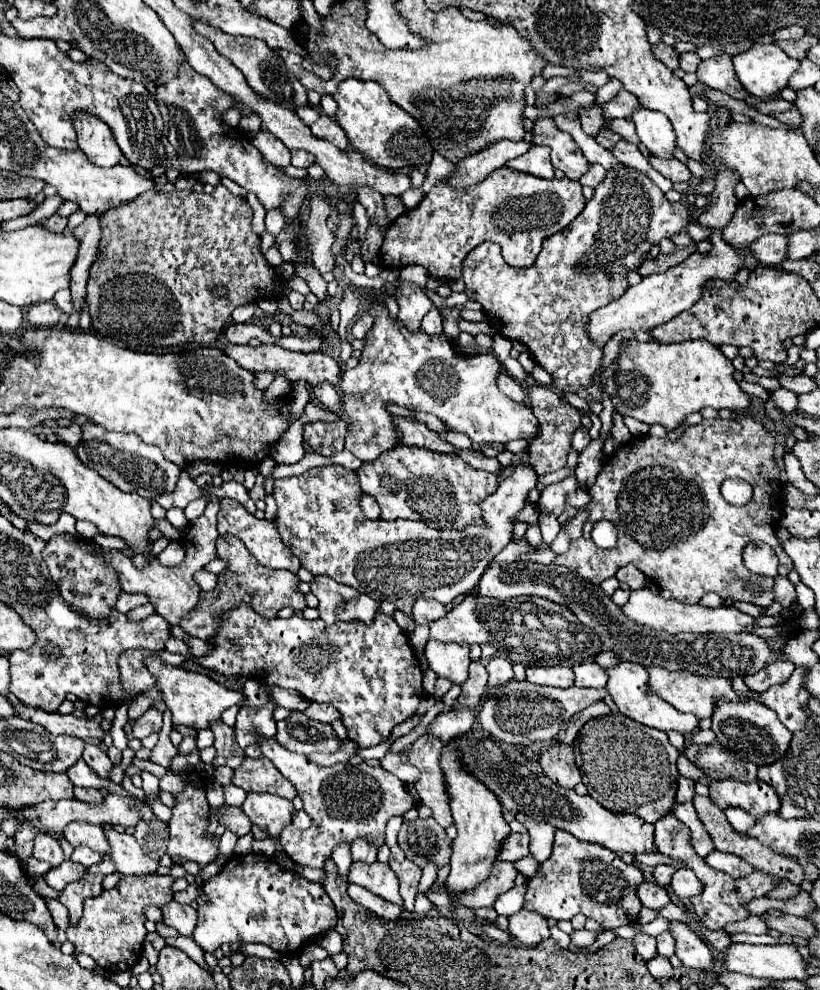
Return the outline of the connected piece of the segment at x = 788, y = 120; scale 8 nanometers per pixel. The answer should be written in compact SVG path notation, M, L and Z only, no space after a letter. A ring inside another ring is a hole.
M791 106L789 110L785 110L785 112L779 112L779 114L773 114L779 122L785 122L785 124L789 124L789 126L793 126L793 128L799 128L801 126L801 114L799 114L799 110L795 108L795 106Z

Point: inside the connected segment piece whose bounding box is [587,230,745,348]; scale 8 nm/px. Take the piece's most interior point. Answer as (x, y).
(657, 298)

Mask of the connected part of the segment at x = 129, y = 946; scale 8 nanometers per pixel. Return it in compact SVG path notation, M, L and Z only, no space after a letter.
M121 874L121 880L115 888L103 890L97 897L87 898L83 918L77 926L69 926L67 940L75 944L77 952L91 956L97 962L97 966L101 966L107 972L131 970L135 962L141 958L143 938L147 934L143 908L149 904L163 906L171 902L171 884L173 878L169 876L147 874L147 878L135 878Z

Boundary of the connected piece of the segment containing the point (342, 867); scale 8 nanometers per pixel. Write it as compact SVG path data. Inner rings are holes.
M337 846L337 848L333 850L331 858L335 860L341 878L347 880L347 870L349 870L349 866L351 866L351 852L349 852L349 846Z

